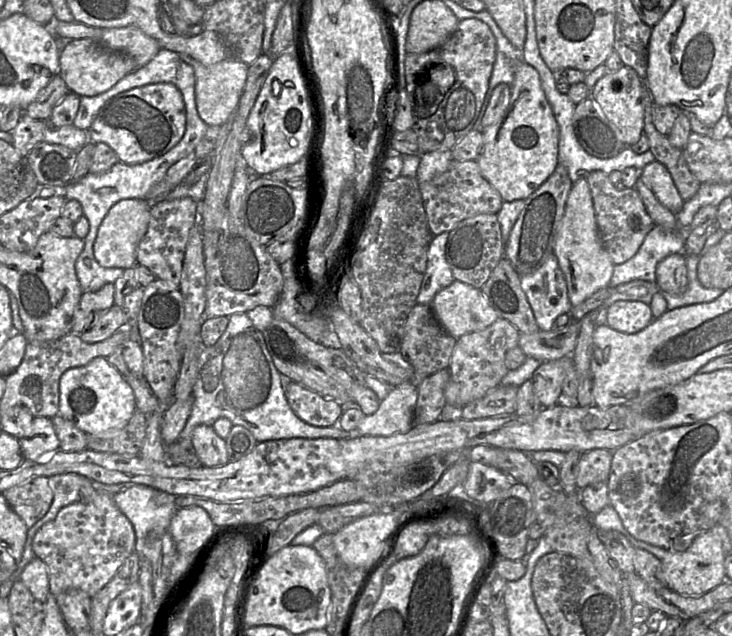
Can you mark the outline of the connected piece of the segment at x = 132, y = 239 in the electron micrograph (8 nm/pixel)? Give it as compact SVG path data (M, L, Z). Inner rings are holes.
M124 199L109 210L94 243L94 256L102 267L126 270L137 264L137 248L148 230L152 205L146 199Z

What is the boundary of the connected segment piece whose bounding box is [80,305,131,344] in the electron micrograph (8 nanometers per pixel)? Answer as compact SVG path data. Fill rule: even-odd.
M114 305L105 311L80 337L86 343L98 343L108 339L120 329L127 327L130 321L131 319L124 308Z

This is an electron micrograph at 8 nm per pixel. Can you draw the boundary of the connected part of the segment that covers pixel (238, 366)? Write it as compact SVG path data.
M246 313L230 315L228 326L219 340L213 346L205 347L200 353L198 376L193 386L192 395L194 403L191 414L176 441L190 451L195 451L192 444L193 430L201 424L213 426L220 417L229 419L233 425L247 428L258 443L289 438L349 438L349 433L337 425L330 427L313 426L295 415L285 396L285 379L273 363L262 332L254 326Z

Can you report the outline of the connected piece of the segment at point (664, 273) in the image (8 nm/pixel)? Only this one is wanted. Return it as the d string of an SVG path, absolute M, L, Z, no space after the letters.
M674 253L657 264L656 283L660 291L682 295L688 286L686 255Z

